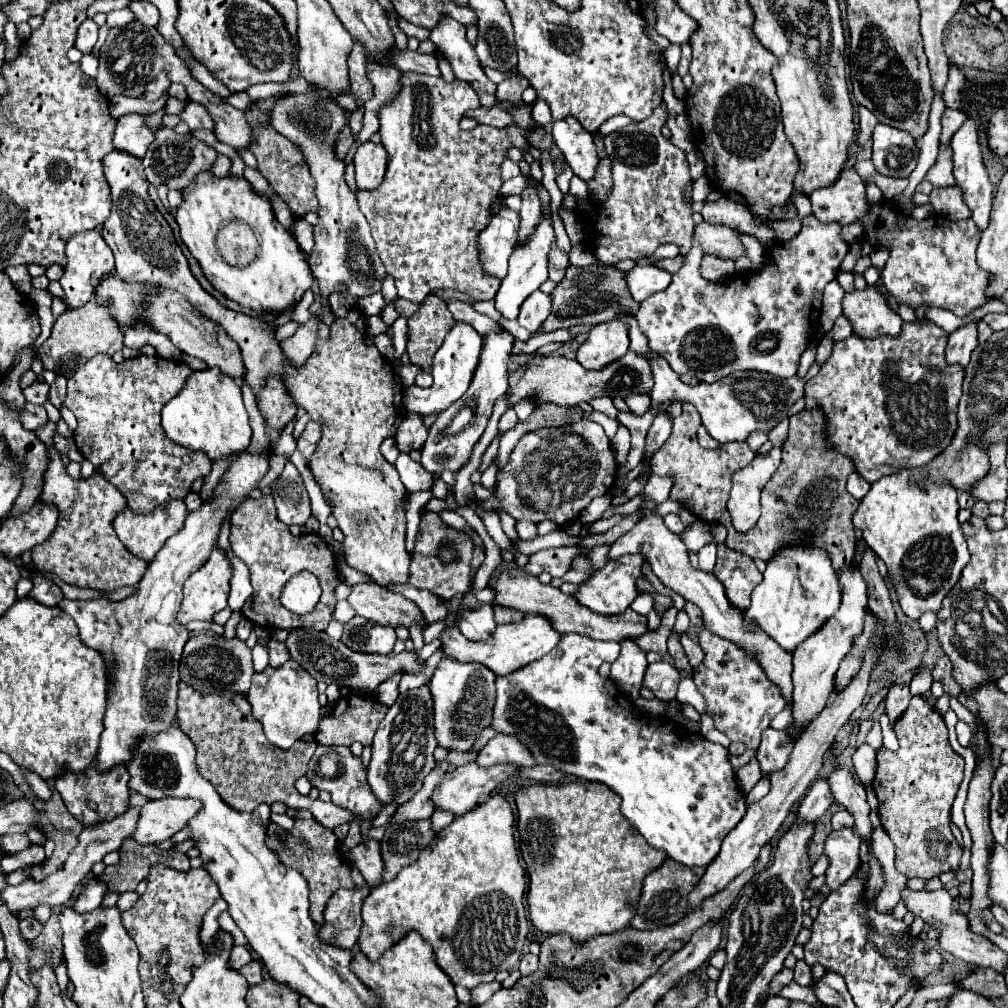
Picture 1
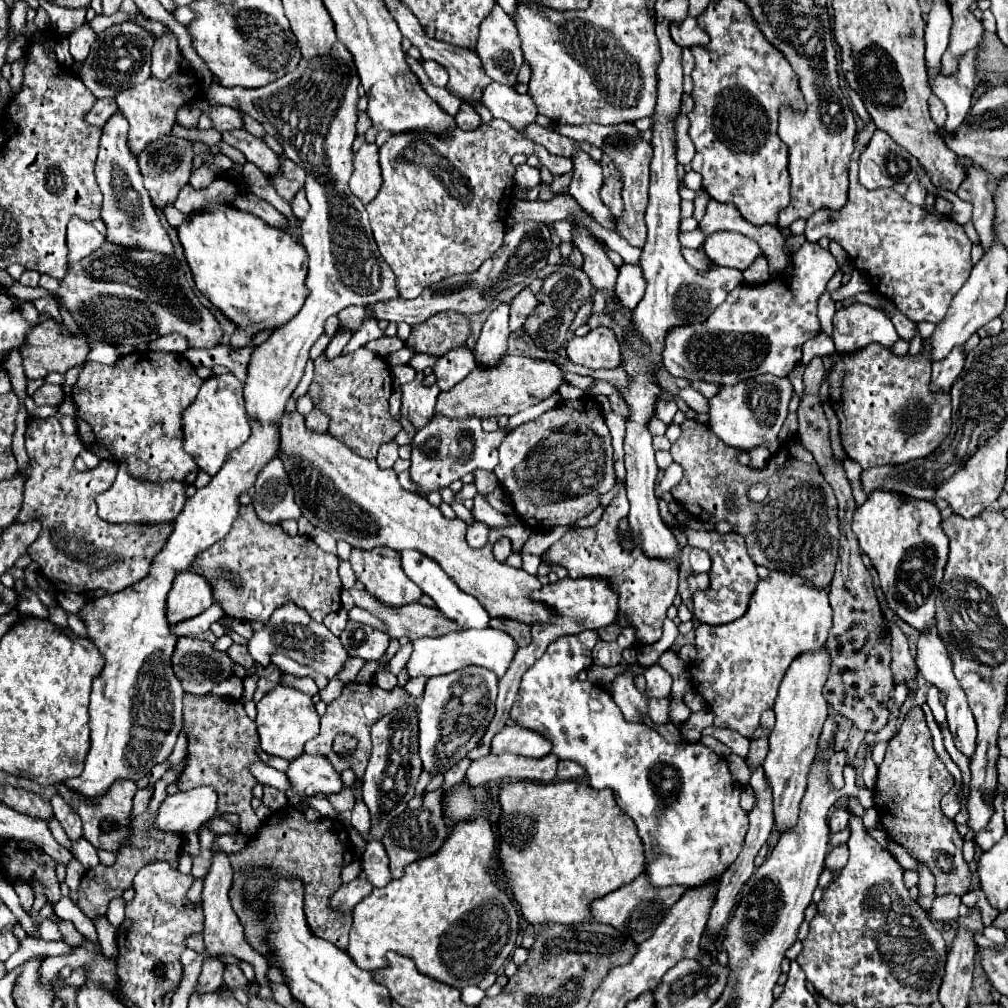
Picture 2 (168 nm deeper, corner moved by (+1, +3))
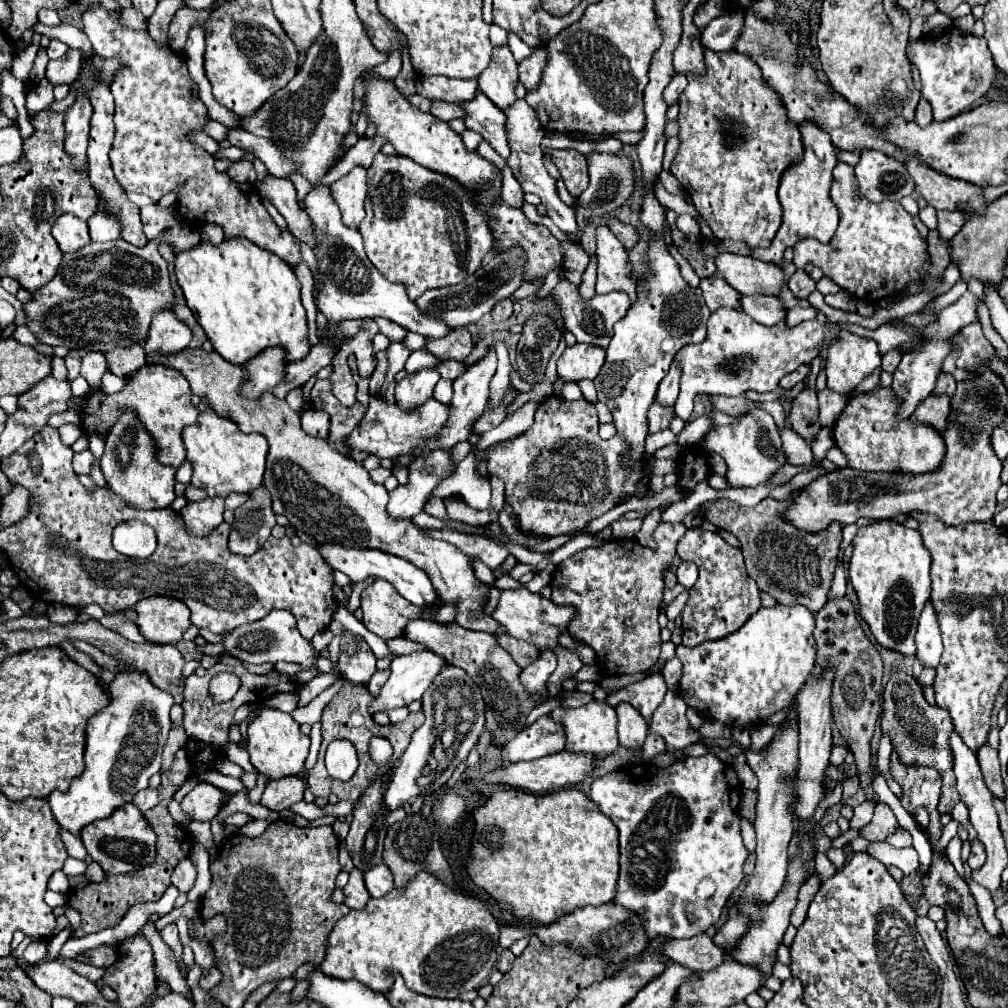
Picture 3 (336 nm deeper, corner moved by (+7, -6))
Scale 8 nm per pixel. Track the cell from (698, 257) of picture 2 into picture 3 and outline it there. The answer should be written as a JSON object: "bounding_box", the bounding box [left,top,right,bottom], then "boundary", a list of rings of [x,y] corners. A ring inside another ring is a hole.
{"bounding_box":[700,276,742,312],"boundary":[[[720,276],[700,280],[700,290],[702,290],[702,298],[704,298],[706,306],[710,308],[710,312],[716,312],[722,306],[730,306],[734,310],[742,310],[740,294]]]}

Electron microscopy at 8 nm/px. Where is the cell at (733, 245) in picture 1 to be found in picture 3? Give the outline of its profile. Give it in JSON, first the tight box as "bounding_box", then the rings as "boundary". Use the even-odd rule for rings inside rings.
{"bounding_box":[716,254,784,296],"boundary":[[[720,254],[716,260],[720,276],[740,294],[778,296],[784,284],[784,272],[778,264],[766,264],[738,254]]]}

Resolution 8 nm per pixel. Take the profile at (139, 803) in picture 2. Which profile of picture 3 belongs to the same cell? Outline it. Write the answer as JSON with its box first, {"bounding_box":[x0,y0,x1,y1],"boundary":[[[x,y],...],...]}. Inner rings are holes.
{"bounding_box":[132,788,158,812],"boundary":[[[144,788],[134,796],[132,804],[138,806],[142,812],[146,812],[146,810],[150,810],[150,808],[154,808],[158,804],[158,794],[156,794],[154,788]]]}

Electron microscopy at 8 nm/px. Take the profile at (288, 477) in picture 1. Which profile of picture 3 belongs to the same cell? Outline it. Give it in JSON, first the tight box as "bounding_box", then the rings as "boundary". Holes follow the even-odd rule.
{"bounding_box":[228,490,276,556],"boundary":[[[256,490],[236,512],[228,538],[228,548],[234,554],[252,556],[264,546],[270,530],[276,524],[266,490]]]}

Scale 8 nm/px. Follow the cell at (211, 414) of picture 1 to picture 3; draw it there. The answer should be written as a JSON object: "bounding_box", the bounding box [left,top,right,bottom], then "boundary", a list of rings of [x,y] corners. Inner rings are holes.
{"bounding_box":[182,410,268,498],"boundary":[[[206,410],[198,416],[196,424],[186,426],[182,438],[188,462],[194,468],[192,486],[206,490],[210,498],[226,498],[232,492],[252,494],[262,486],[268,454],[268,442],[262,434],[242,434],[234,422],[220,418],[214,410]]]}

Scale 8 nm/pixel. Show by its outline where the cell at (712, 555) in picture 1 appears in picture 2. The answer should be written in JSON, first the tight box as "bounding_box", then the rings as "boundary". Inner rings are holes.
{"bounding_box":[690,549,712,573],"boundary":[[[692,549],[690,565],[692,565],[694,573],[708,573],[710,565],[712,565],[712,559],[704,549]]]}

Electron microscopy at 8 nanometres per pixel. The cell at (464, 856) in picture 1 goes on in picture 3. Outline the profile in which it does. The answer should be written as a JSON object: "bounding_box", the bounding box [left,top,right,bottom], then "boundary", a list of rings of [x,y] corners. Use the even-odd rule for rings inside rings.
{"bounding_box":[318,872,498,998],"boundary":[[[422,872],[418,874],[416,878],[410,880],[408,888],[406,890],[392,890],[390,894],[386,894],[384,898],[370,898],[370,902],[366,904],[364,910],[358,910],[358,912],[350,912],[348,916],[340,918],[334,926],[334,930],[330,932],[328,936],[328,948],[326,948],[326,956],[322,960],[322,964],[318,964],[318,970],[322,970],[326,976],[330,978],[340,978],[340,980],[358,980],[362,984],[366,984],[368,988],[376,990],[378,993],[387,993],[393,985],[393,976],[386,975],[385,972],[398,972],[404,976],[404,982],[410,990],[418,992],[418,994],[424,994],[424,996],[434,996],[434,998],[458,998],[462,992],[468,992],[468,990],[476,990],[480,988],[488,974],[492,972],[496,960],[498,960],[498,924],[494,920],[494,916],[486,910],[484,902],[478,900],[476,896],[468,896],[468,894],[456,894],[454,890],[450,890],[446,884],[442,884],[438,878]]]}

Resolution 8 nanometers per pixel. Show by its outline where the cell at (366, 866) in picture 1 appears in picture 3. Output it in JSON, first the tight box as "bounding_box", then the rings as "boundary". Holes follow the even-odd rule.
{"bounding_box":[364,864,394,898],"boundary":[[[384,864],[374,866],[374,870],[366,872],[364,882],[366,882],[366,888],[372,898],[382,898],[384,894],[388,894],[394,888],[392,874],[390,874],[388,866],[384,866]]]}

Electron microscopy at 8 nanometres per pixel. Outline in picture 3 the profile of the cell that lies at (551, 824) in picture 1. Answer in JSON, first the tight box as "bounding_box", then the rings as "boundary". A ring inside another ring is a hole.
{"bounding_box":[466,788,618,924],"boundary":[[[566,788],[550,794],[500,790],[472,812],[472,820],[474,834],[466,864],[468,876],[504,910],[512,910],[518,920],[532,918],[536,924],[552,924],[576,908],[588,904],[600,906],[614,898],[614,882],[618,880],[618,830],[604,814],[598,814],[598,806],[582,790]]]}

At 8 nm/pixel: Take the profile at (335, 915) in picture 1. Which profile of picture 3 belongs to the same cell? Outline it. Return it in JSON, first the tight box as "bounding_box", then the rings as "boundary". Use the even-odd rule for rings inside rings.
{"bounding_box":[344,870,370,910],"boundary":[[[352,870],[350,874],[350,880],[344,888],[344,894],[346,894],[346,900],[344,904],[350,908],[350,910],[362,910],[366,906],[366,902],[370,900],[370,894],[364,886],[364,878],[360,874],[360,870]]]}

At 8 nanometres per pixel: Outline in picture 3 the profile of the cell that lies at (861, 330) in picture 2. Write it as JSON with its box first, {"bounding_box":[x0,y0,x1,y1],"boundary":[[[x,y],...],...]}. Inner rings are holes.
{"bounding_box":[826,332,880,394],"boundary":[[[842,332],[840,338],[828,348],[826,356],[828,388],[838,394],[848,394],[878,366],[880,354],[874,342]]]}

